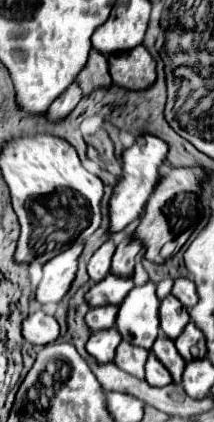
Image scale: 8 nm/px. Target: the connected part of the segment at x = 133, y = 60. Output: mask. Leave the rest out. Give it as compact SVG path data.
M139 45L129 53L113 55L109 73L115 85L123 85L133 91L143 91L143 89L151 89L157 79L155 65L157 63L151 57L151 53L143 45Z

